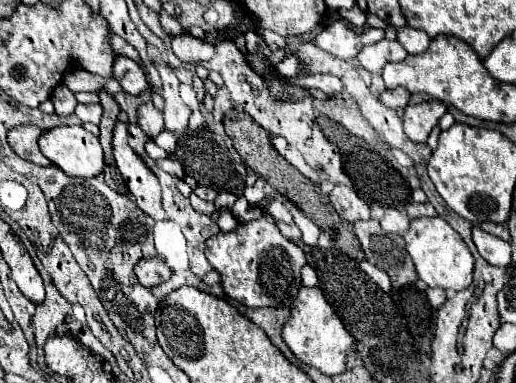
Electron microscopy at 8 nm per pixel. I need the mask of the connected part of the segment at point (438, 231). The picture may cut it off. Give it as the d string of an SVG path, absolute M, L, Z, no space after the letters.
M420 217L412 219L408 233L404 233L406 249L416 265L418 277L428 287L440 287L448 293L458 293L470 287L472 271L474 271L474 257L462 237L448 225L442 217Z

